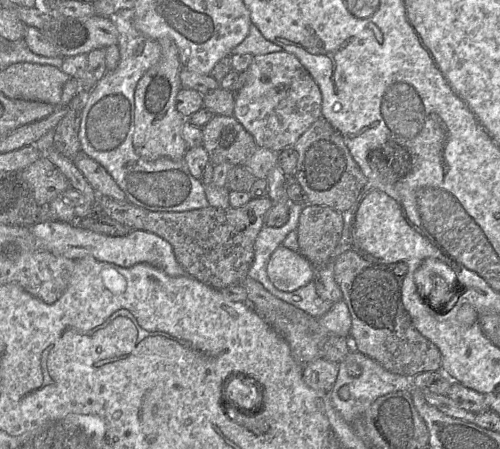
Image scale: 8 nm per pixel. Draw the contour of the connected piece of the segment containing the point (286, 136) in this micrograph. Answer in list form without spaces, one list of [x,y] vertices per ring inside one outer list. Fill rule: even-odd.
[[[278,51],[254,56],[247,72],[246,84],[235,93],[233,116],[253,136],[258,147],[279,153],[292,147],[298,138],[321,117],[321,91],[300,60],[292,53]]]

